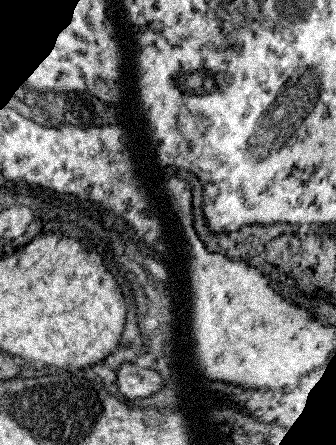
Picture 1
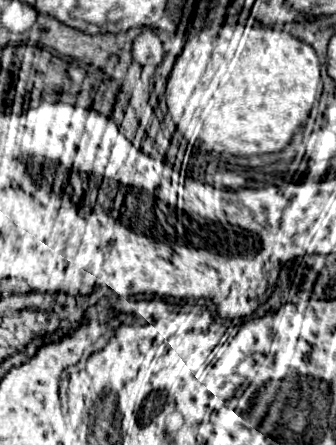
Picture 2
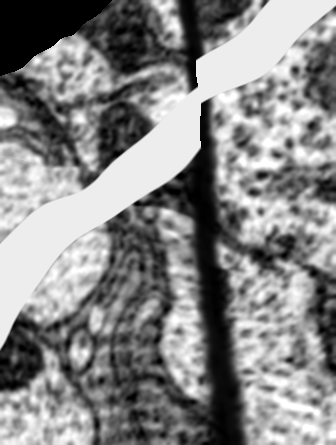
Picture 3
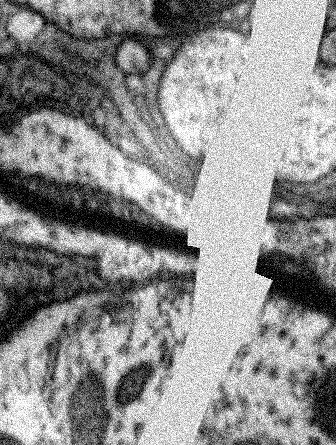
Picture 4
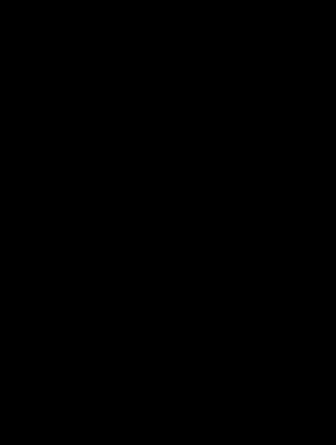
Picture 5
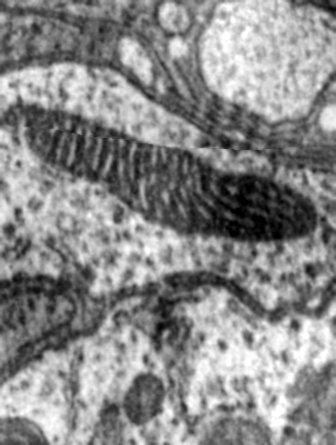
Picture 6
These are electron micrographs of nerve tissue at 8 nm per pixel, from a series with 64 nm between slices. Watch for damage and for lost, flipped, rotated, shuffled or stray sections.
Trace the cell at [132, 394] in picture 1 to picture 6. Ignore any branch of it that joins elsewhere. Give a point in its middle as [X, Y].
[174, 18]

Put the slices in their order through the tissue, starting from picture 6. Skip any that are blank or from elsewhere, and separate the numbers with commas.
6, 3, 4, 2, 1

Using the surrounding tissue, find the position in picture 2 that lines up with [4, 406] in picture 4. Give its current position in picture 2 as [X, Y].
[26, 427]

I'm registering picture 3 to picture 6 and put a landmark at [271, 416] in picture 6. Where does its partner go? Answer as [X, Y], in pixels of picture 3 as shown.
[294, 67]

